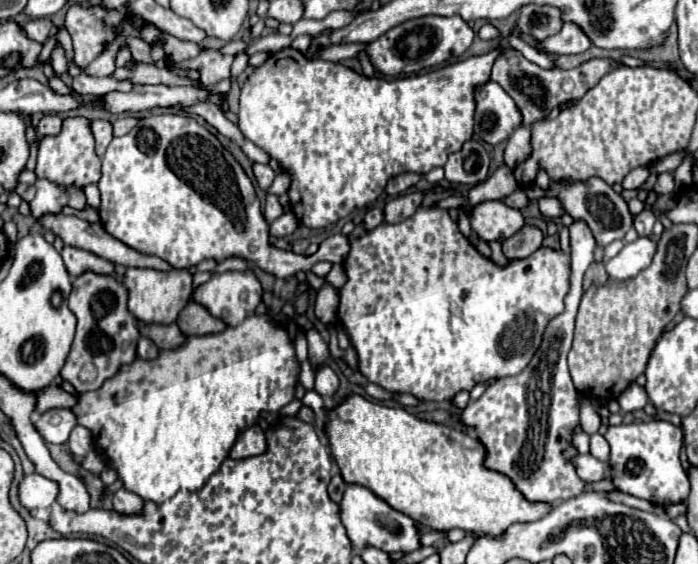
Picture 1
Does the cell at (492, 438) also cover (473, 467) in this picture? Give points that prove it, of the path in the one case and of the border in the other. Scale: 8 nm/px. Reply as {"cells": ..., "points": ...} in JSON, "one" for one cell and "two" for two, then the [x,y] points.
{"cells":"two","points":[[472,433],[484,446],[485,459],[483,462],[486,469],[506,475],[527,502],[545,503]]}

